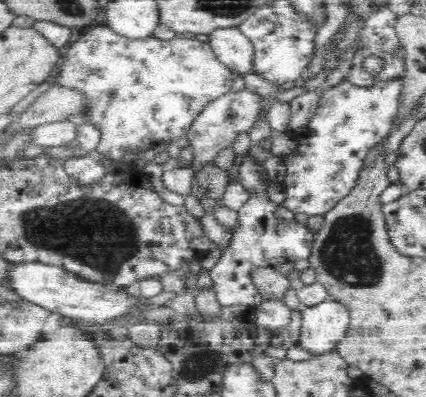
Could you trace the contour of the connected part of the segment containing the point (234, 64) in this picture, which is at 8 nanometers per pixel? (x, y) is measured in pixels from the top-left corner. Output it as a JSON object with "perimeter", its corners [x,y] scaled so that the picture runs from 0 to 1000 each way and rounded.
{"perimeter":[[[561,71],[512,73],[491,88],[488,108],[498,116],[507,144],[542,176],[563,189],[599,184],[596,111]]]}

